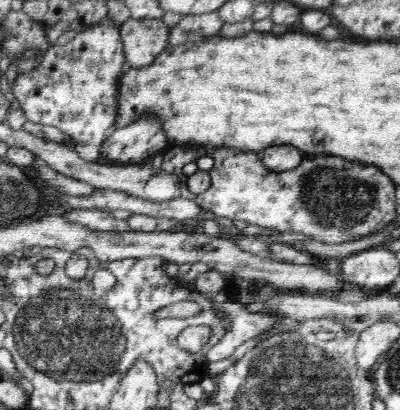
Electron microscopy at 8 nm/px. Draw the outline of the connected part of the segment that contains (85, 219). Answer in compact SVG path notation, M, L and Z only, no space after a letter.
M97 208L75 209L64 214L67 221L77 223L93 231L127 232L131 231L126 220L115 219L111 211Z

